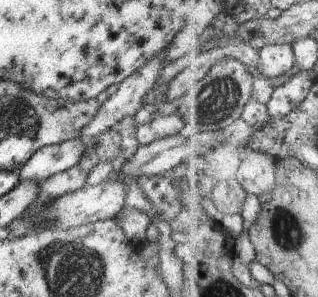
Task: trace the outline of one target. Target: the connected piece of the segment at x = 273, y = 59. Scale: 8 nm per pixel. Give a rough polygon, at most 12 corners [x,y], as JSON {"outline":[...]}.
{"outline":[[289,44],[267,45],[259,53],[258,70],[281,76],[296,64]]}

